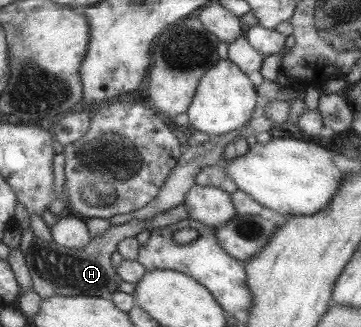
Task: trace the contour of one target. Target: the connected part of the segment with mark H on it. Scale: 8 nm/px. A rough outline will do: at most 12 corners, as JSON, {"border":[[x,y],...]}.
{"border":[[181,204],[115,224],[83,249],[37,238],[26,251],[44,299],[113,300],[113,253],[128,238],[189,218]]}

